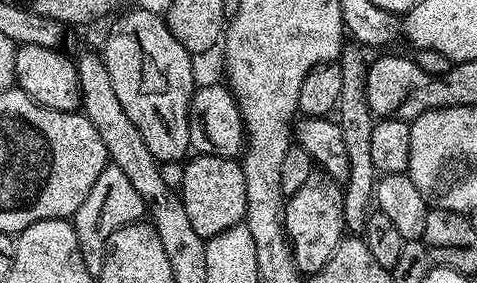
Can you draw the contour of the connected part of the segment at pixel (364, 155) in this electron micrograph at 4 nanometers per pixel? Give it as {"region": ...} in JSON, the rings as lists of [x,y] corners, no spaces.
{"region":[[[344,48],[337,62],[341,67],[341,94],[335,112],[335,122],[341,131],[341,139],[344,140],[349,158],[349,179],[343,185],[343,224],[350,234],[359,235],[364,232],[368,215],[374,206],[377,174],[373,167],[373,159],[370,158],[370,136],[375,126],[375,116],[367,103],[369,59],[359,53],[361,51],[358,48],[352,48]]]}

